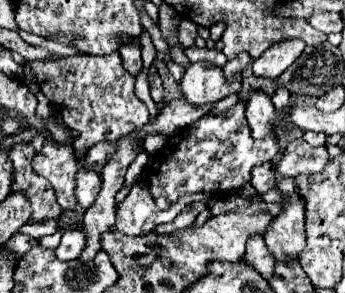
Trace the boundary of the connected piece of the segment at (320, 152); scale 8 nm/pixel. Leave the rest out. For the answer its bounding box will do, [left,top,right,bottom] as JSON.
[273,140,329,176]

